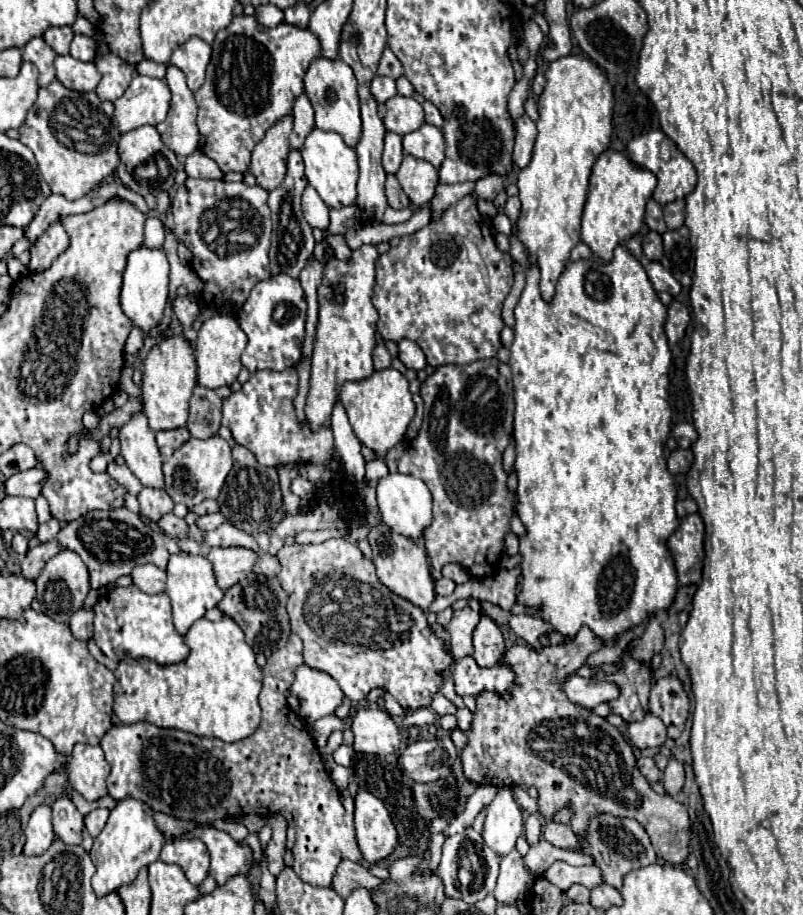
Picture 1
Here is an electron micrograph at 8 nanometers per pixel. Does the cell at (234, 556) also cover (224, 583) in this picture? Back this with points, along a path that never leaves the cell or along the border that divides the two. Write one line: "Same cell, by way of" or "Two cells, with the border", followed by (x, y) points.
Same cell, by way of (223, 569)

